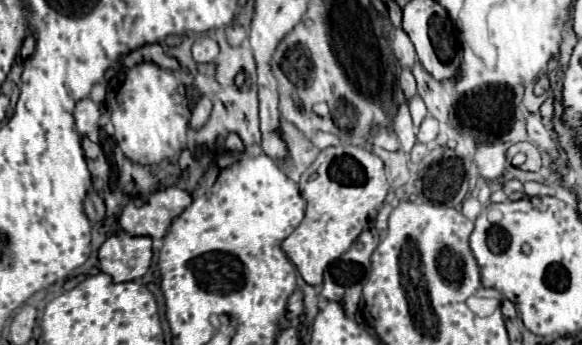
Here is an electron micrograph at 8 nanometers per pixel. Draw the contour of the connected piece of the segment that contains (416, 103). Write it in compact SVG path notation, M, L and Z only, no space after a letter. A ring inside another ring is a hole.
M415 95L411 101L409 101L409 107L411 107L411 117L413 117L413 125L419 127L423 117L427 115L427 109L425 109L425 103L421 101L419 95Z

